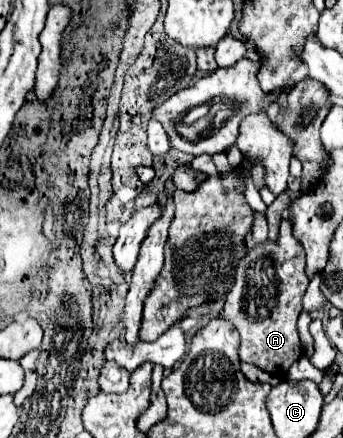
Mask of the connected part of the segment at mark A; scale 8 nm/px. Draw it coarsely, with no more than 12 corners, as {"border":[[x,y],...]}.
{"border":[[282,220],[250,248],[220,314],[240,360],[278,378],[304,354],[310,282]]}

